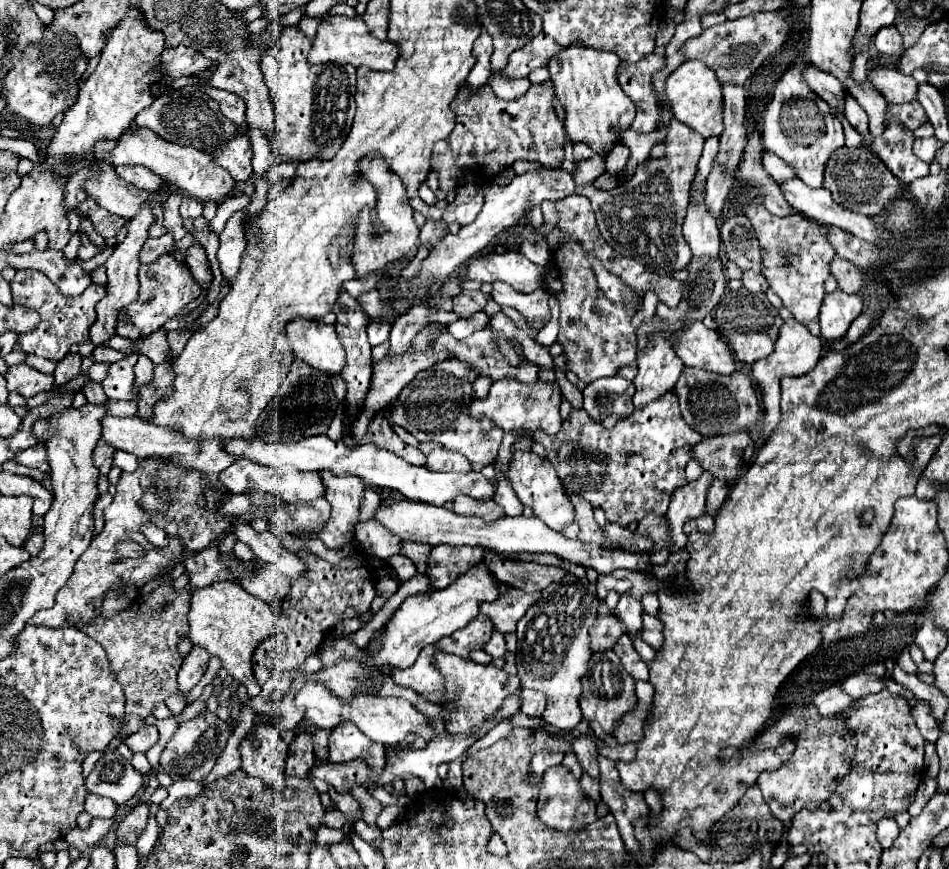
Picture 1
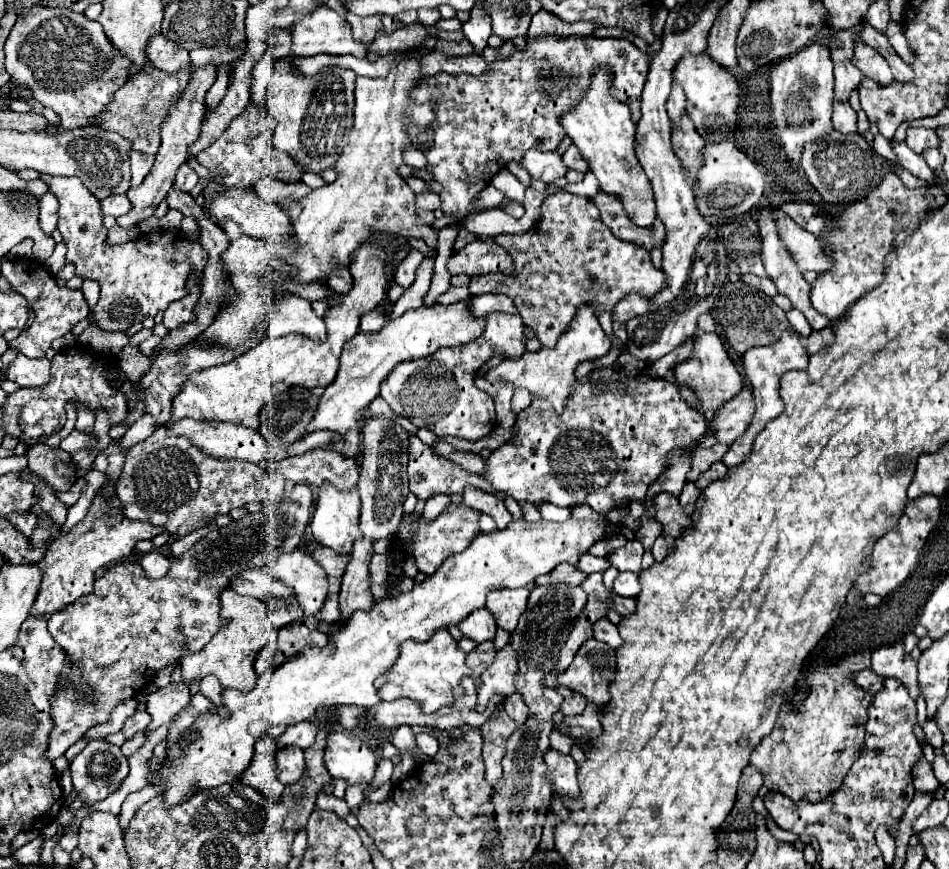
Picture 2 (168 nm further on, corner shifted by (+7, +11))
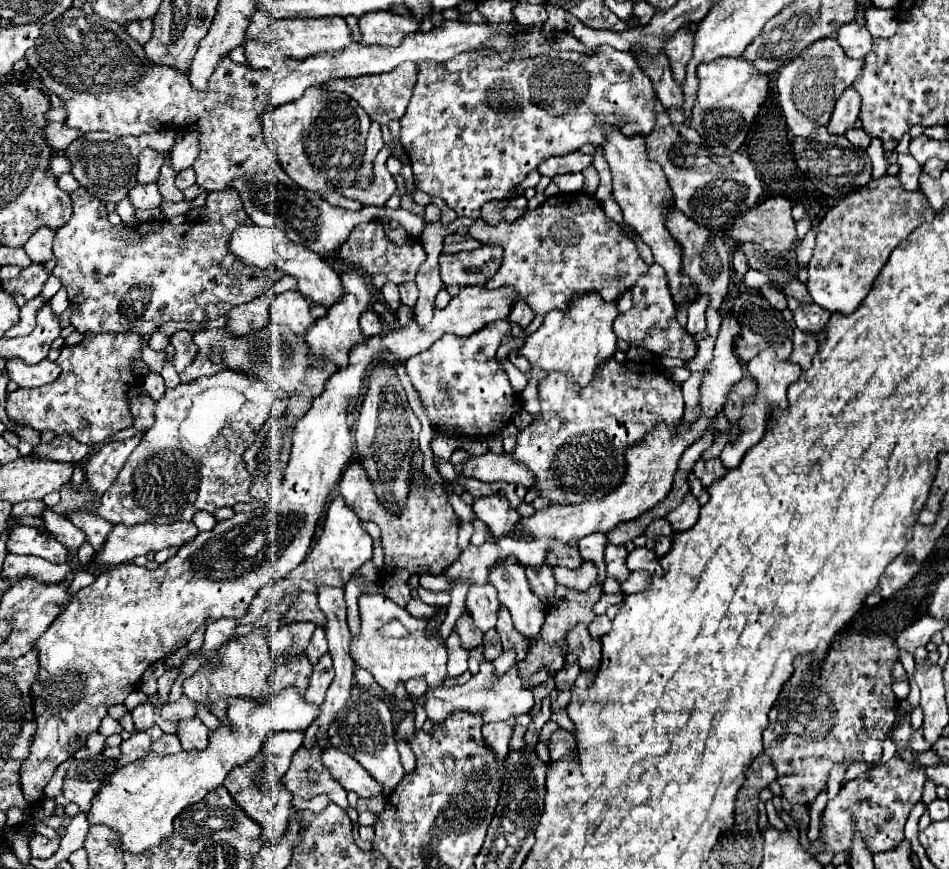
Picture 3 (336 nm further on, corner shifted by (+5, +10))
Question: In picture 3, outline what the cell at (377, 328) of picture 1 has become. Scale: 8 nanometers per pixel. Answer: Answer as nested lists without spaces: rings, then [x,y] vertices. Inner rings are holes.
[[[364,311],[362,317],[360,317],[360,329],[366,337],[372,337],[372,335],[378,335],[382,331],[382,323],[380,323],[380,317],[374,313],[374,311]]]

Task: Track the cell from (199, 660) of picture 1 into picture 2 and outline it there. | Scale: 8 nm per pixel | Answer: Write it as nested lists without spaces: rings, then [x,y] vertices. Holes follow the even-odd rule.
[[[184,682],[158,688],[156,694],[146,698],[146,712],[152,716],[152,722],[146,726],[146,734],[152,734],[158,726],[172,722],[172,718],[190,702],[188,686]]]

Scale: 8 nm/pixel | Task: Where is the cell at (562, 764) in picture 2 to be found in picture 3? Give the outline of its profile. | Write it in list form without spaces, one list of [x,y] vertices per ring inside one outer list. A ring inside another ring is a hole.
[[[560,729],[560,731],[554,731],[552,737],[550,737],[550,743],[548,743],[548,749],[550,749],[550,761],[558,761],[562,757],[568,757],[568,755],[576,755],[574,753],[574,747],[576,747],[576,741],[572,737],[572,733]]]

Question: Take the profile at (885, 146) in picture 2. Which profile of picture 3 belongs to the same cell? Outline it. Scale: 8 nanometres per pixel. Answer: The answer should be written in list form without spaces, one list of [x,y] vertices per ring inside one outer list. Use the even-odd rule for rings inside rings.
[[[904,153],[904,155],[898,155],[898,165],[900,165],[900,183],[904,189],[908,191],[916,191],[918,189],[918,171],[922,169],[914,157],[910,157],[910,153]]]

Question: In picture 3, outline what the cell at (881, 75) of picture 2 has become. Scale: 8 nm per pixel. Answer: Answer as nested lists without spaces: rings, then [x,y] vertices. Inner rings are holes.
[[[852,21],[850,25],[842,25],[836,39],[844,53],[852,59],[864,59],[872,51],[872,35],[864,25],[858,25],[856,21]]]

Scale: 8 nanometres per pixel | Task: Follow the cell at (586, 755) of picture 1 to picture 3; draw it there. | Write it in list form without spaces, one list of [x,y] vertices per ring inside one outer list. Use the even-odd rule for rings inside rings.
[[[566,663],[564,669],[562,669],[558,675],[554,675],[554,679],[556,679],[556,689],[558,689],[558,691],[570,691],[570,687],[574,685],[574,681],[576,681],[578,675],[580,675],[578,663]]]

